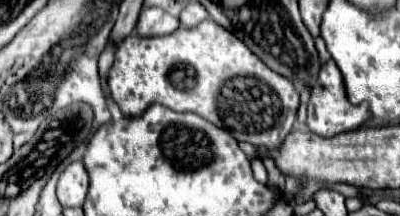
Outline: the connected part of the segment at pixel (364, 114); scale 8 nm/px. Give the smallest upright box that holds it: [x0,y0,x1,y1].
[307,59,371,135]

